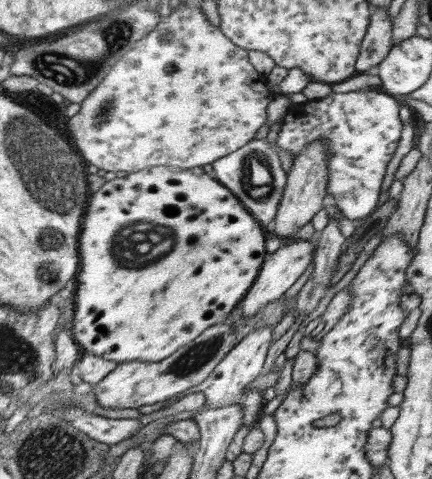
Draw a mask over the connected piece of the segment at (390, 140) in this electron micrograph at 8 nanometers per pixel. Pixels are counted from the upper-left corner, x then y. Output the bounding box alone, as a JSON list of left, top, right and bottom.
[276,88,402,223]

